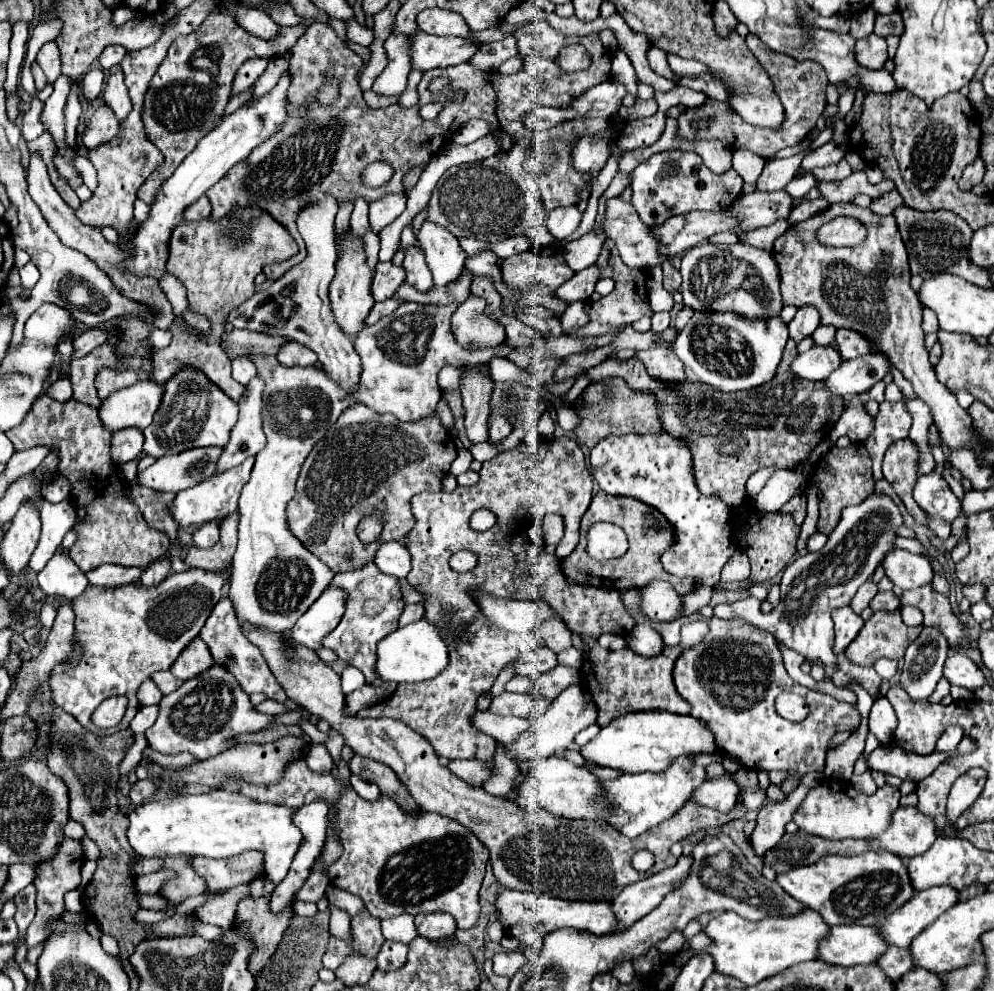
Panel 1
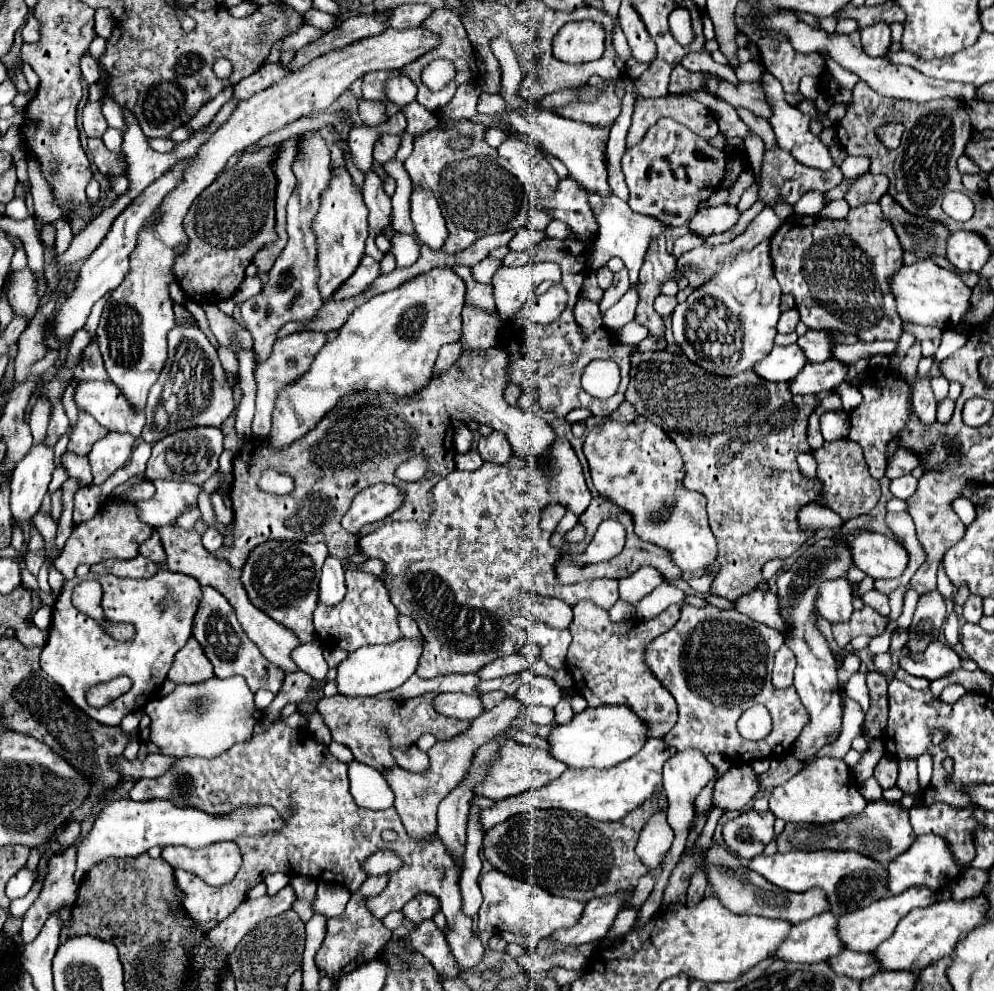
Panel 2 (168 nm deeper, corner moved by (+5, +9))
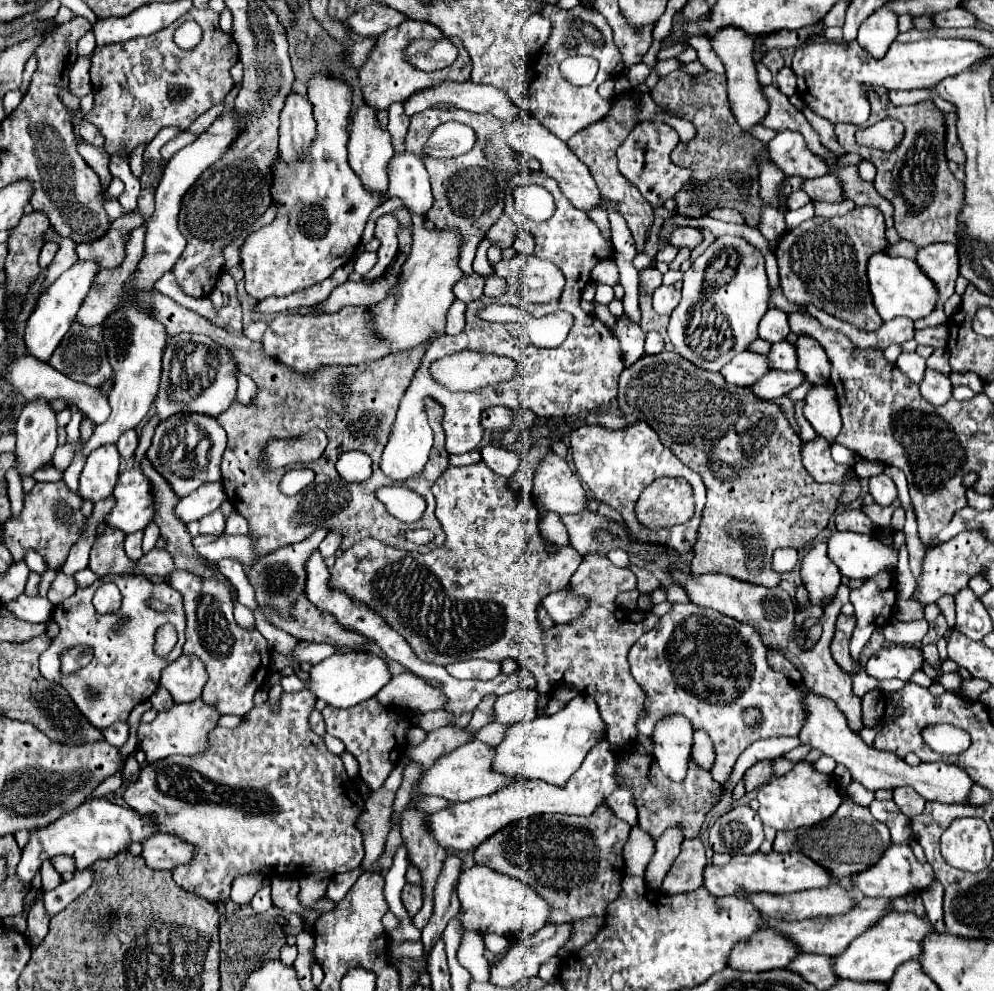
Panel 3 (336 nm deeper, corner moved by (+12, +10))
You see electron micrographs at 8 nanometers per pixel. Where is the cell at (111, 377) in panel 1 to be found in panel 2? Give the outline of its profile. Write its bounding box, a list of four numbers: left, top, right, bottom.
[73,342,109,380]

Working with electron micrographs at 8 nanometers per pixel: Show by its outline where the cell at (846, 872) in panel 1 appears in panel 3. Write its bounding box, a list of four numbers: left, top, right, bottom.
[704,851,836,897]

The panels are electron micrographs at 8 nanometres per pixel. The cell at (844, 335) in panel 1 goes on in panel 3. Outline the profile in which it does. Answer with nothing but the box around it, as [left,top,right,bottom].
[768,341,798,371]

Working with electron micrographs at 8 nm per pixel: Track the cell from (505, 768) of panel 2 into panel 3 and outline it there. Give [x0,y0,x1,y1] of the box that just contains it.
[416,739,512,803]

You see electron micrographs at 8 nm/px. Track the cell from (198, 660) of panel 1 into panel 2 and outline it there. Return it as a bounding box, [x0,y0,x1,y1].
[169,638,213,684]

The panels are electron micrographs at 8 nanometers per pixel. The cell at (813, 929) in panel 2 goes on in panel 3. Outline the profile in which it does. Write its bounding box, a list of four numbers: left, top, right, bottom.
[728,931,798,973]

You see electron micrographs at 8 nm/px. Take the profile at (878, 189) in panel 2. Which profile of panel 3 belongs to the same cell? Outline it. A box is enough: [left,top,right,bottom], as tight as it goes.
[800,173,842,201]

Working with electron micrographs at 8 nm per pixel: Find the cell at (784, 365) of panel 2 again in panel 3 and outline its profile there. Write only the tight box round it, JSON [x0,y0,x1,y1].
[720,351,770,387]

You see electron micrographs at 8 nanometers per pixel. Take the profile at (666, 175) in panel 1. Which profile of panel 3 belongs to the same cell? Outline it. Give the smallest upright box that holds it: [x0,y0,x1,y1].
[616,121,690,207]

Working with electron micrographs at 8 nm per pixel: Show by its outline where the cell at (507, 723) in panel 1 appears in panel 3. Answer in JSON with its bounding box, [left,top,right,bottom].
[374,673,446,713]

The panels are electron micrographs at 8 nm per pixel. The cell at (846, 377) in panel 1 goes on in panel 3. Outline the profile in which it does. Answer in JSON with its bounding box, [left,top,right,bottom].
[750,371,804,401]

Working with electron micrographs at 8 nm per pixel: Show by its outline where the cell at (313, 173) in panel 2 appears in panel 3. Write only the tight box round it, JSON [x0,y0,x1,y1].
[280,91,316,161]

